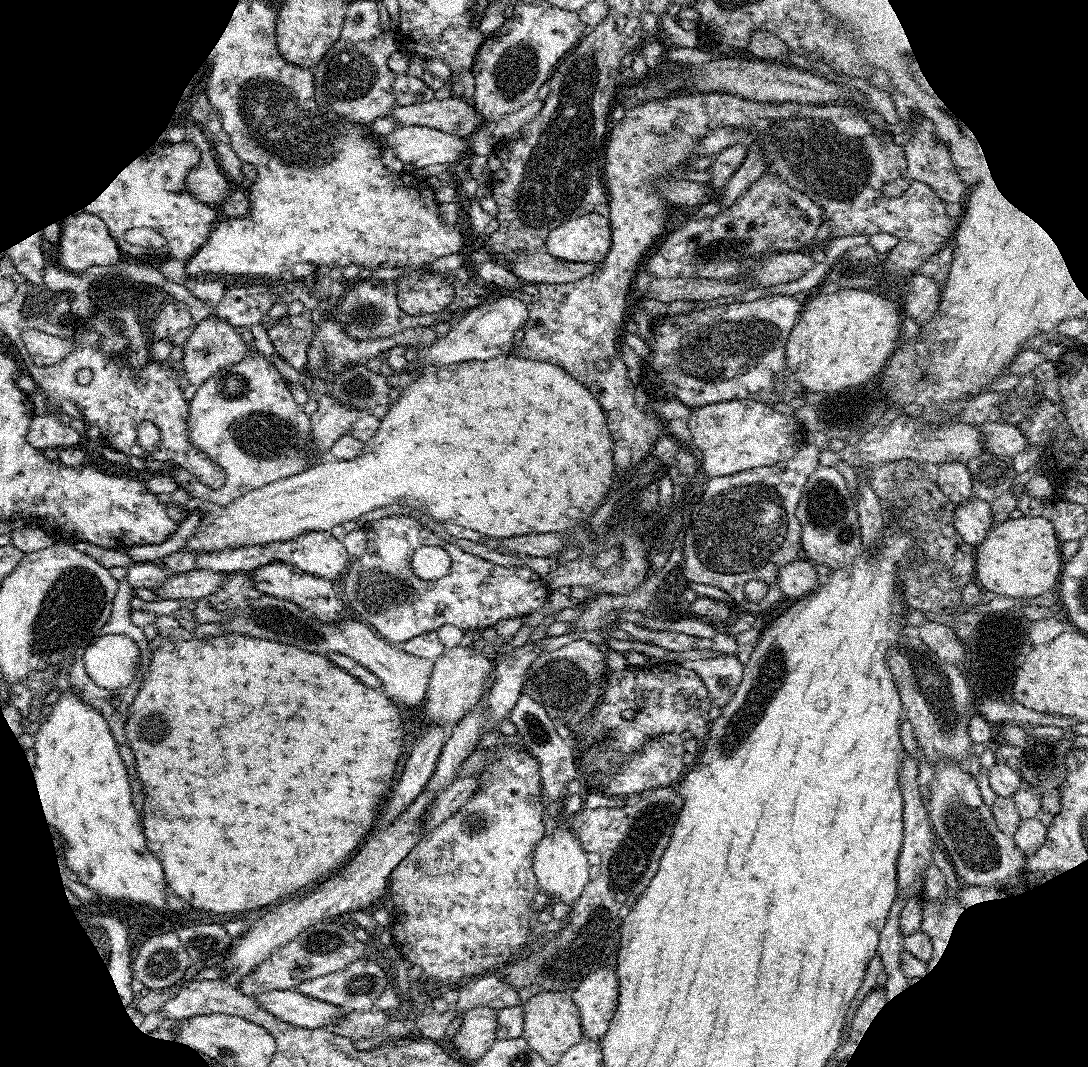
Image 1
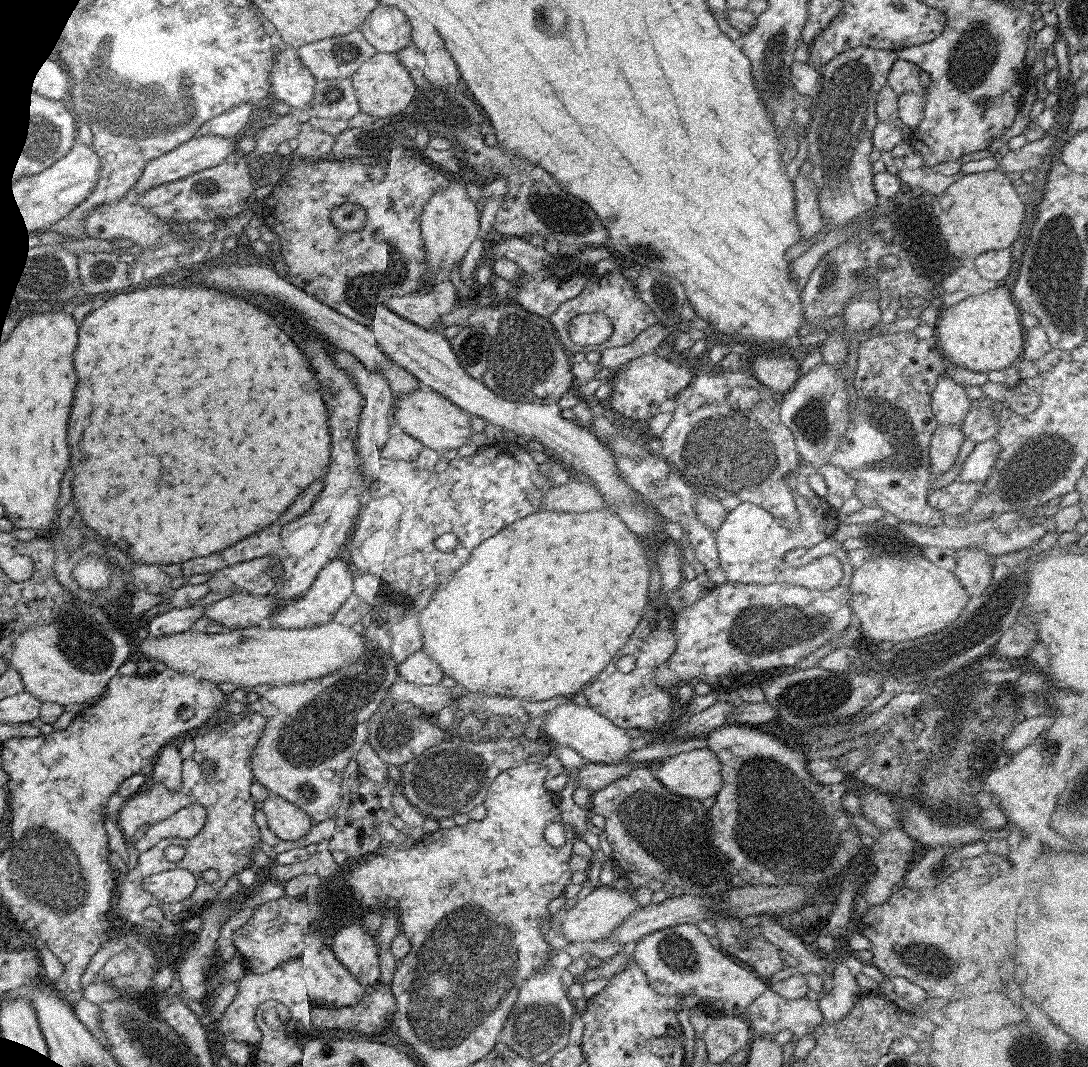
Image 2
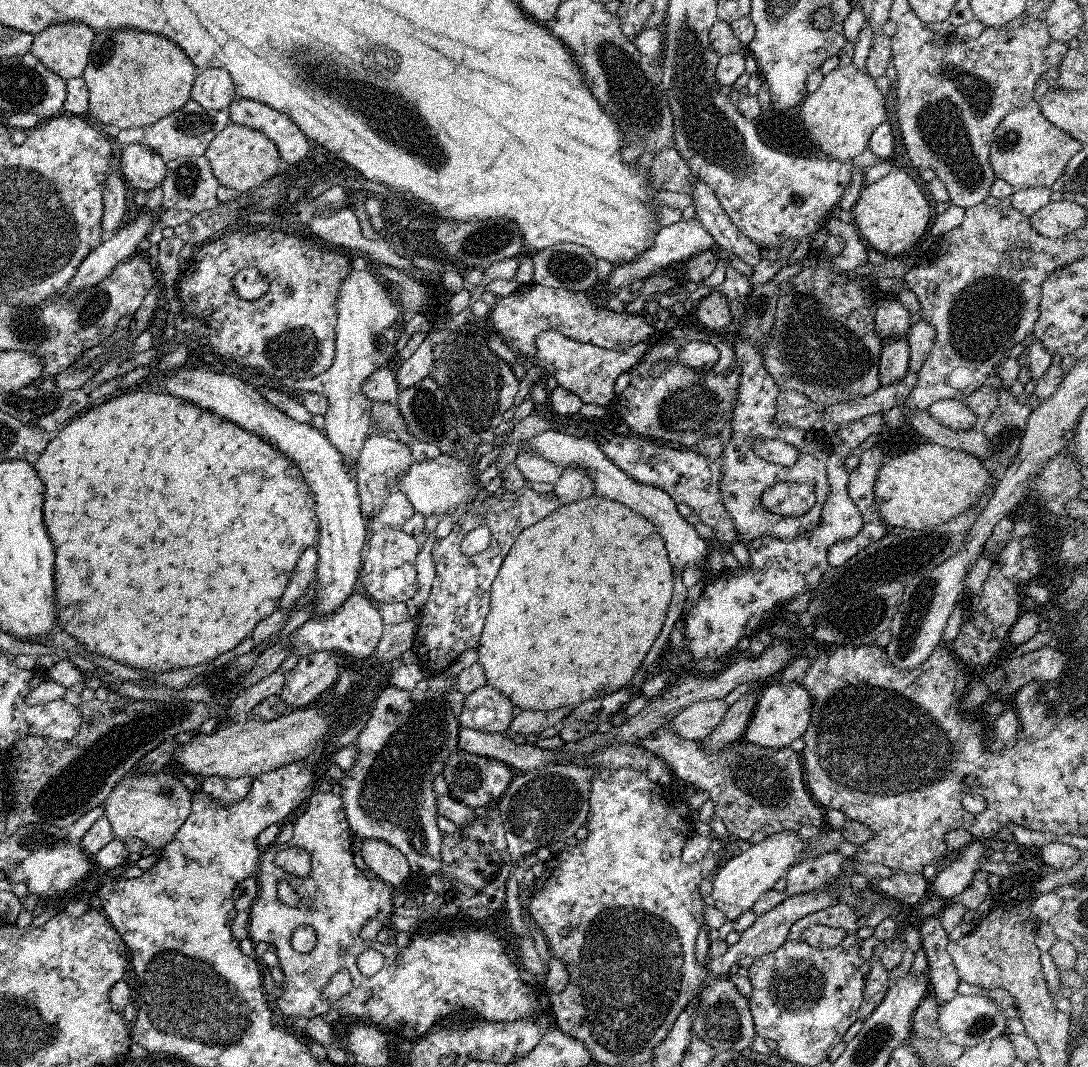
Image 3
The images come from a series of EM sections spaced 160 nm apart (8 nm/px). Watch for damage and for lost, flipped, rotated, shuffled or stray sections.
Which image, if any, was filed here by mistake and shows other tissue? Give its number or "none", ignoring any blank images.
none

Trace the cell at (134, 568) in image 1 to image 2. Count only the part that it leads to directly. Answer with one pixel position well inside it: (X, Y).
(176, 621)

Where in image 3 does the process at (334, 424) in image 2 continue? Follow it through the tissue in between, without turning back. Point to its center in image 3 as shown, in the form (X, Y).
(343, 533)

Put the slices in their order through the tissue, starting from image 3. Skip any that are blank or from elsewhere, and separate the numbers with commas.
3, 2, 1

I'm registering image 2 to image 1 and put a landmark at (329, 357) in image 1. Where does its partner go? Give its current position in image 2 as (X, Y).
(405, 757)

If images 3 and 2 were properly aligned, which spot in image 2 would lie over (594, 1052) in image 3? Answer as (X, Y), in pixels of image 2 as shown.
(417, 1023)

